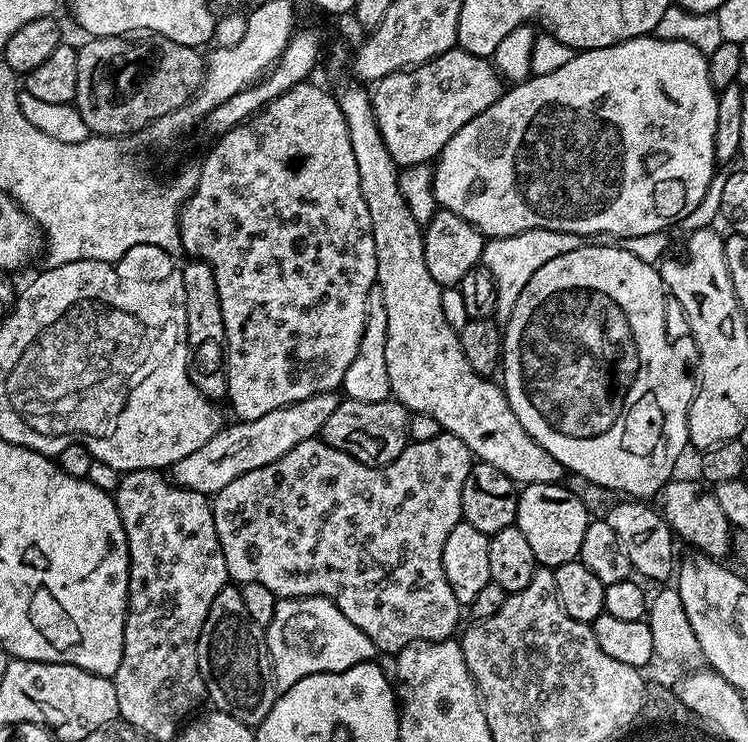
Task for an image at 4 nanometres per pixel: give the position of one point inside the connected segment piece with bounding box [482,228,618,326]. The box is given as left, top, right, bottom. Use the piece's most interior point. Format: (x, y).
(512, 260)

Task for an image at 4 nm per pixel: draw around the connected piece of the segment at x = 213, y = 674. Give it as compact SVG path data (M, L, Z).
M226 586L218 598L210 602L210 614L206 614L206 622L198 638L198 670L202 674L207 699L210 704L212 700L211 707L215 711L230 714L230 718L238 718L238 722L249 726L260 725L266 714L270 714L278 693L276 681L272 679L272 659L268 657L266 632L256 625L254 618L250 618L239 587Z

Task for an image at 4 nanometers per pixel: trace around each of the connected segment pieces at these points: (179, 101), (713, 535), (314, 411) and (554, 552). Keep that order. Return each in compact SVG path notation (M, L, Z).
M151 34L139 38L94 36L76 48L78 86L74 101L89 133L128 138L158 118L187 104L202 86L205 57L201 49Z
M673 478L664 485L658 497L658 508L664 520L672 527L673 533L681 541L685 540L697 552L711 556L713 560L723 561L732 551L732 533L726 514L722 514L722 506L718 506L715 491L709 490L699 479L679 480Z
M323 392L299 400L296 404L287 404L284 408L270 410L270 414L262 414L262 418L232 422L232 425L229 423L221 427L220 431L214 434L214 438L210 438L206 446L202 446L202 450L194 450L194 454L173 464L170 479L180 488L189 488L211 497L218 490L222 490L222 486L230 486L234 478L282 458L282 454L294 450L298 442L319 437L322 426L326 426L326 418L334 414L340 402L341 397L336 392Z
M563 483L525 484L518 492L520 501L516 511L515 527L526 534L530 550L534 550L537 565L555 570L580 555L582 538L590 519L586 506L574 498L574 494Z

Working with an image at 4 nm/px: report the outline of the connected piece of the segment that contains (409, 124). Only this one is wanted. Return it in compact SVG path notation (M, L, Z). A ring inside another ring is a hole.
M458 46L417 68L405 68L375 81L370 92L374 118L390 158L400 168L435 161L446 142L470 118L478 118L482 110L494 106L502 91L499 83L497 71L487 59L464 52Z

